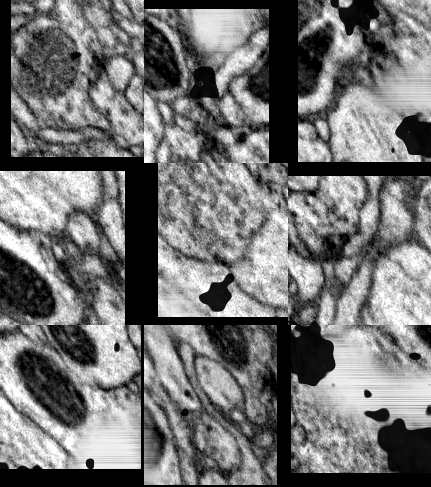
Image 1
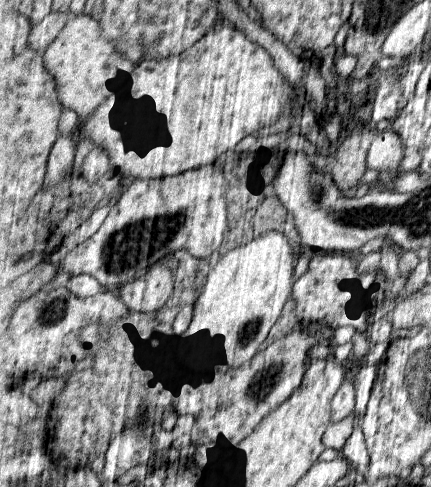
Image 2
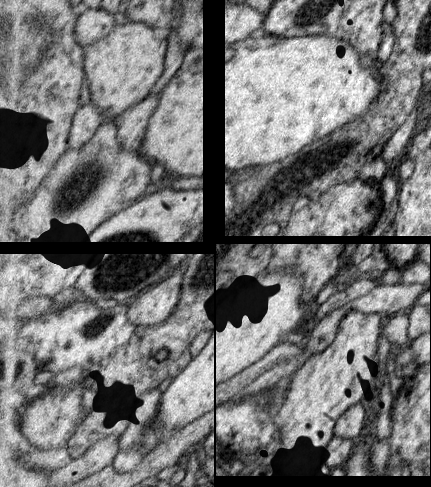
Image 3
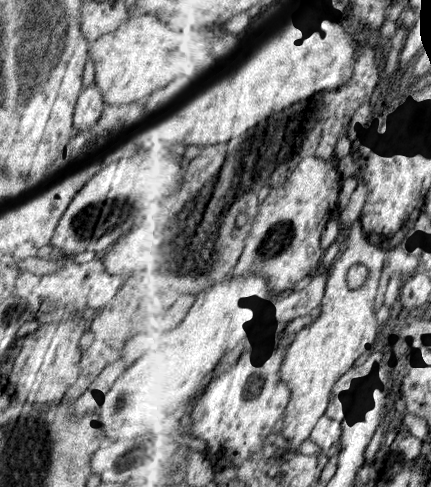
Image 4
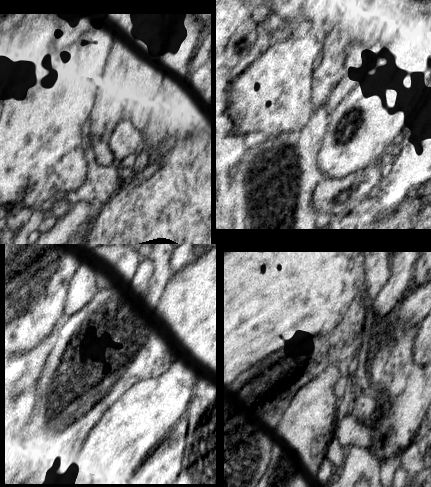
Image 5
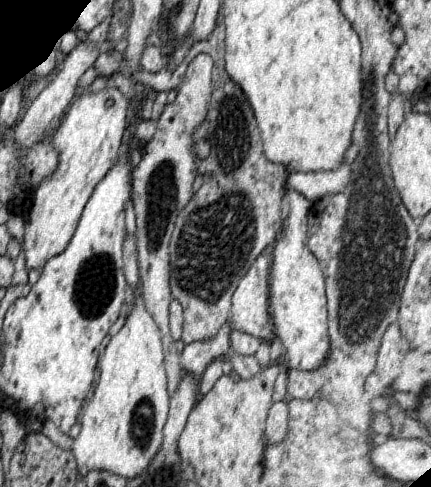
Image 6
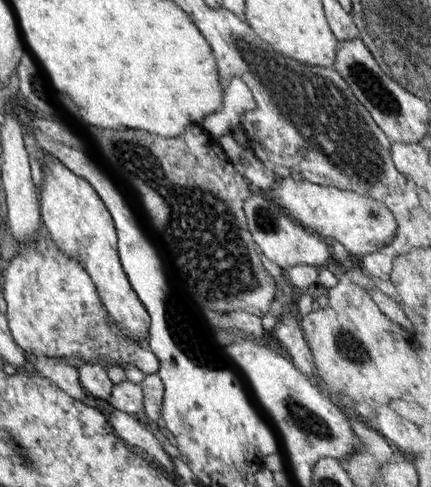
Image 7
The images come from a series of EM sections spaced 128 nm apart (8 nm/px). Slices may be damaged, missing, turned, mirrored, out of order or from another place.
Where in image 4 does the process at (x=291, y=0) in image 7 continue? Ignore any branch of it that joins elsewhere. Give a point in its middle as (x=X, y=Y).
(x=128, y=62)

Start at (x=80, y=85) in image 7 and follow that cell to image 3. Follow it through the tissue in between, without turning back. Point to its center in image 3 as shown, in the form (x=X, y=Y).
(x=254, y=103)

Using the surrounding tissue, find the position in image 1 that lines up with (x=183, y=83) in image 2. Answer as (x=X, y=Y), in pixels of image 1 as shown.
(x=164, y=268)

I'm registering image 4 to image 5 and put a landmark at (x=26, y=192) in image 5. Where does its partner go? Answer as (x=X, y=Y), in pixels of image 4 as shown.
(x=227, y=470)

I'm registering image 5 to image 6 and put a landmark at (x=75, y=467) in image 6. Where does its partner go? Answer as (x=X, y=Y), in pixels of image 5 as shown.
(x=363, y=205)

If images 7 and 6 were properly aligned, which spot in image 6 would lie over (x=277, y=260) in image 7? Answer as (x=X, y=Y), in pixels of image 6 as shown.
(x=239, y=304)

